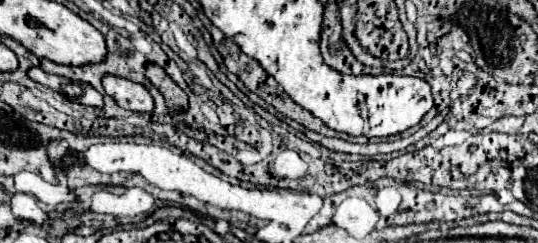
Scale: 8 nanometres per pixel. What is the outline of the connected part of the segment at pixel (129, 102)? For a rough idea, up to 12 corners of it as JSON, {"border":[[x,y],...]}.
{"border":[[106,74],[110,94],[126,110],[150,112],[150,92],[138,82]]}

